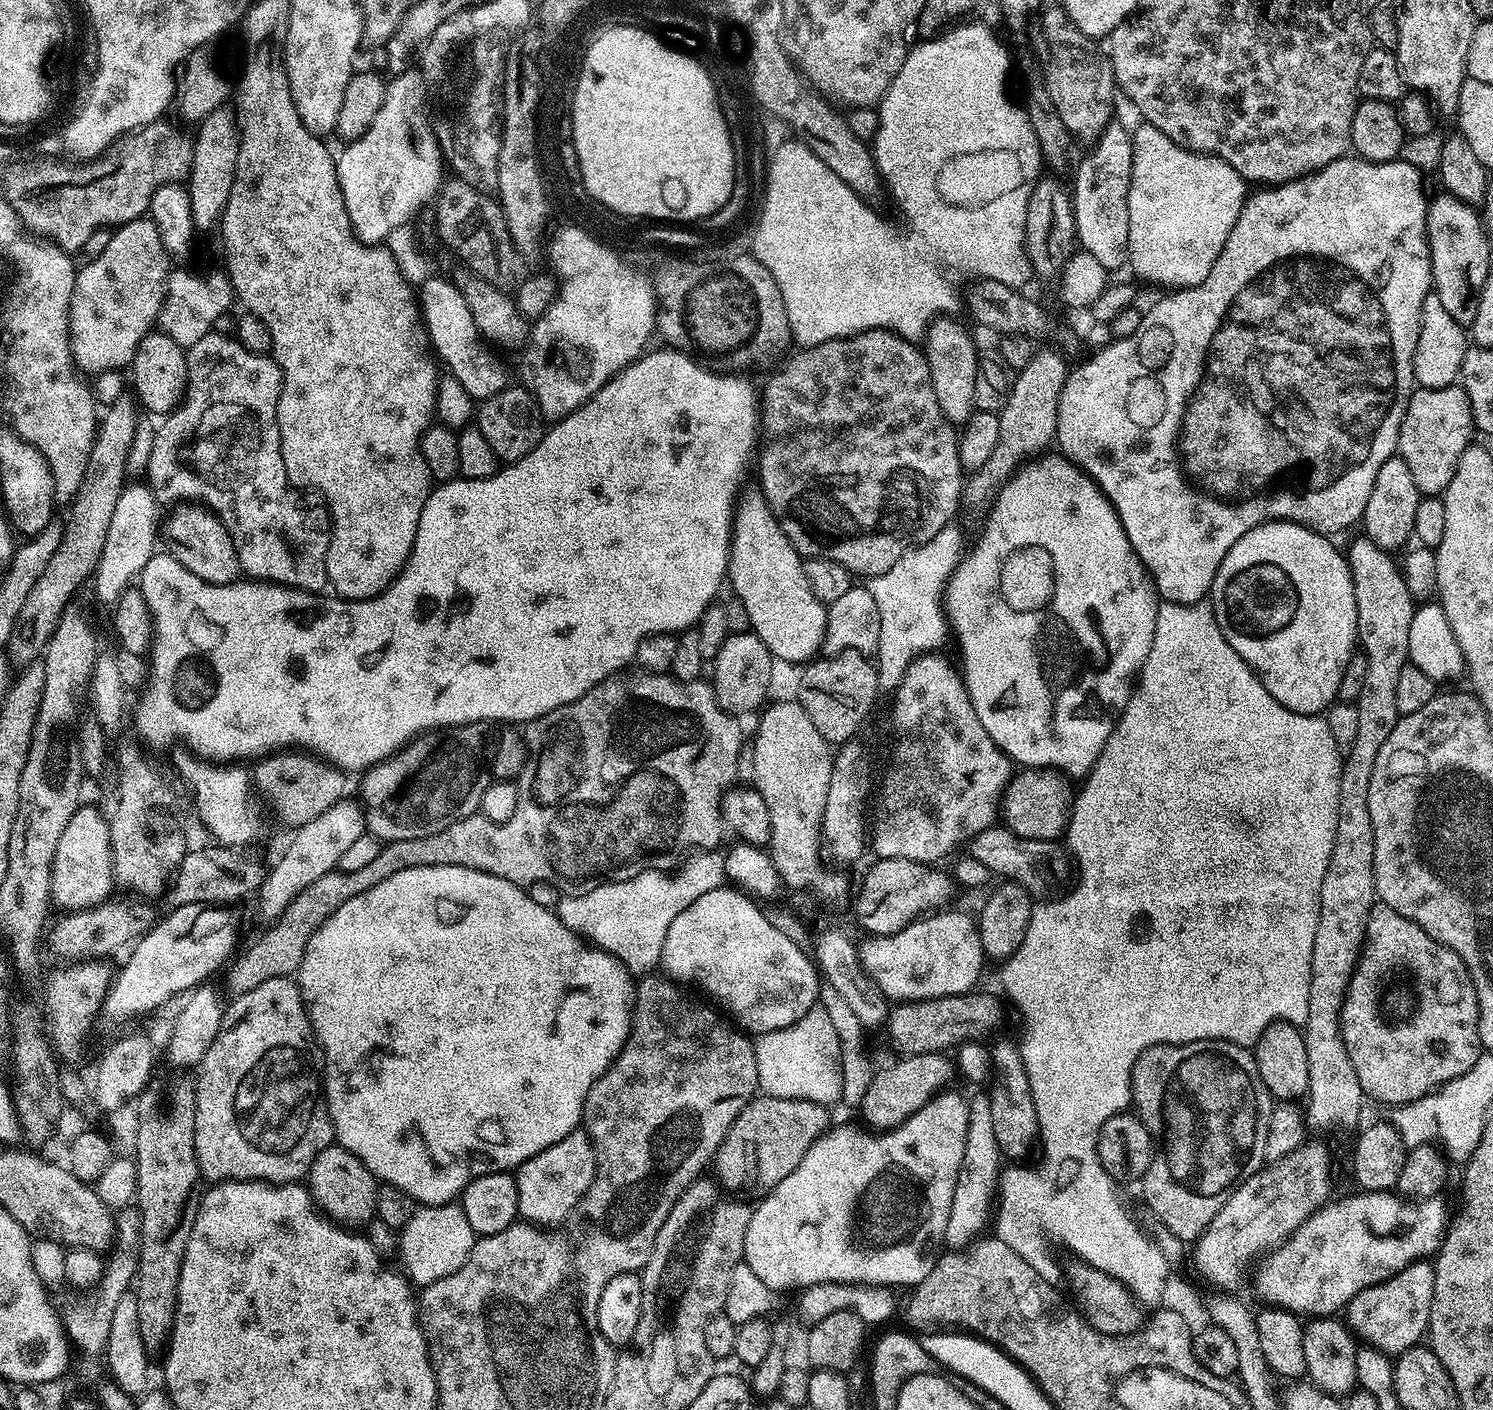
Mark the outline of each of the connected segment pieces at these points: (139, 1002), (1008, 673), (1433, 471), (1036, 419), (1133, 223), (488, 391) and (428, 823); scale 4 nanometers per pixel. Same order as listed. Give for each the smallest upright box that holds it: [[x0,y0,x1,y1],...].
[[105,904,240,1014],[942,454,1161,778],[1398,386,1475,497],[962,351,1070,505],[1128,122,1246,290],[418,274,509,402],[360,720,526,842]]

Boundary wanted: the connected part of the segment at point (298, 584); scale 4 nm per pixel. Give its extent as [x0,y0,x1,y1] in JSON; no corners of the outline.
[146,330,332,593]

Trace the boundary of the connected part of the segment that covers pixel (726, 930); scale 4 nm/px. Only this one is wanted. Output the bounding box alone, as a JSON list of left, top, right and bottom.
[659,886,822,1034]

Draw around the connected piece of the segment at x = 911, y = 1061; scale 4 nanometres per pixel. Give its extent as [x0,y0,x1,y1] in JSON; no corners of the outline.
[858,1052,954,1130]

